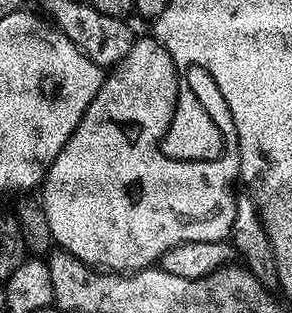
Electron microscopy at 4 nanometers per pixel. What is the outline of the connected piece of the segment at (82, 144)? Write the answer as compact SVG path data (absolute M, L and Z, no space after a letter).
M152 36L138 37L134 41L131 52L127 52L127 56L123 58L121 63L106 73L105 83L101 86L101 93L95 96L95 100L91 104L87 104L87 112L83 112L83 120L79 120L79 124L75 128L75 132L71 132L67 144L63 144L63 152L59 152L59 156L55 156L51 168L45 173L45 181L39 187L39 201L42 208L45 209L47 224L51 228L54 243L58 247L62 246L70 254L70 259L92 266L102 272L132 272L147 270L154 264L160 263L162 256L171 248L175 248L175 244L187 244L191 240L219 240L224 242L229 238L231 224L235 224L235 208L237 207L239 193L236 178L242 177L239 148L235 136L235 119L231 116L231 108L227 108L227 100L223 100L223 92L219 92L219 84L215 84L215 80L211 80L209 73L196 68L190 69L189 72L188 86L191 91L195 92L196 99L203 104L204 111L211 116L211 120L215 122L215 127L219 128L219 132L222 134L224 150L221 155L210 162L180 162L177 159L169 159L163 154L160 148L161 138L168 132L168 128L172 124L172 116L176 112L179 68L171 60L167 48L163 48L156 38Z

